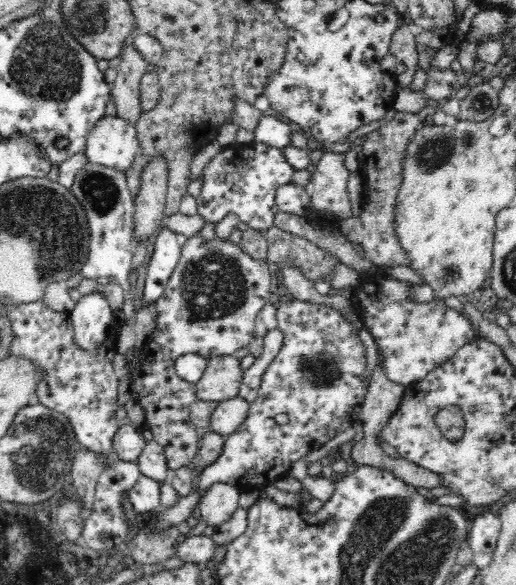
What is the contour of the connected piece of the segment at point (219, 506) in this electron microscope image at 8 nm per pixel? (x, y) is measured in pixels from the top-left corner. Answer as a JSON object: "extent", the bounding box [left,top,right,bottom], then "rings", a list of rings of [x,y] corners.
{"extent":[197,483,241,527],"rings":[[[214,483],[199,498],[197,517],[214,527],[230,520],[233,512],[239,507],[238,497],[241,491],[240,488],[230,484]]]}

